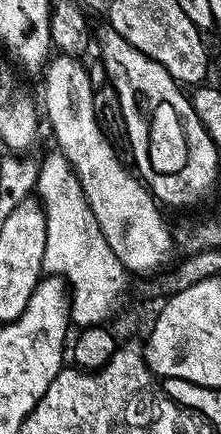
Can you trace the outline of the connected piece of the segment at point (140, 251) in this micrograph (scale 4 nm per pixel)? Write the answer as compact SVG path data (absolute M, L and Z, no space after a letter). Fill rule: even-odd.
M57 54L52 57L46 63L43 69L43 77L45 76L45 108L43 104L43 116L49 119L49 128L53 131L53 136L57 139L57 144L55 144L56 151L64 154L67 159L69 159L69 164L73 167L74 174L79 178L79 182L83 186L83 194L87 198L87 202L91 206L91 210L95 214L95 218L99 222L99 230L103 230L103 238L107 238L107 246L111 246L111 250L115 250L115 258L119 258L119 262L127 269L130 273L133 272L151 272L147 274L153 274L156 268L161 268L169 260L169 255L173 252L173 236L169 233L169 228L165 225L165 220L161 217L162 209L159 207L158 201L153 199L152 192L145 187L144 183L136 175L129 176L127 169L121 165L121 160L119 157L118 149L114 148L112 144L109 143L105 138L105 131L99 126L99 122L95 118L95 106L93 105L93 94L95 91L95 84L89 81L89 72L87 69L81 65L82 61L76 56L64 56L62 54Z

